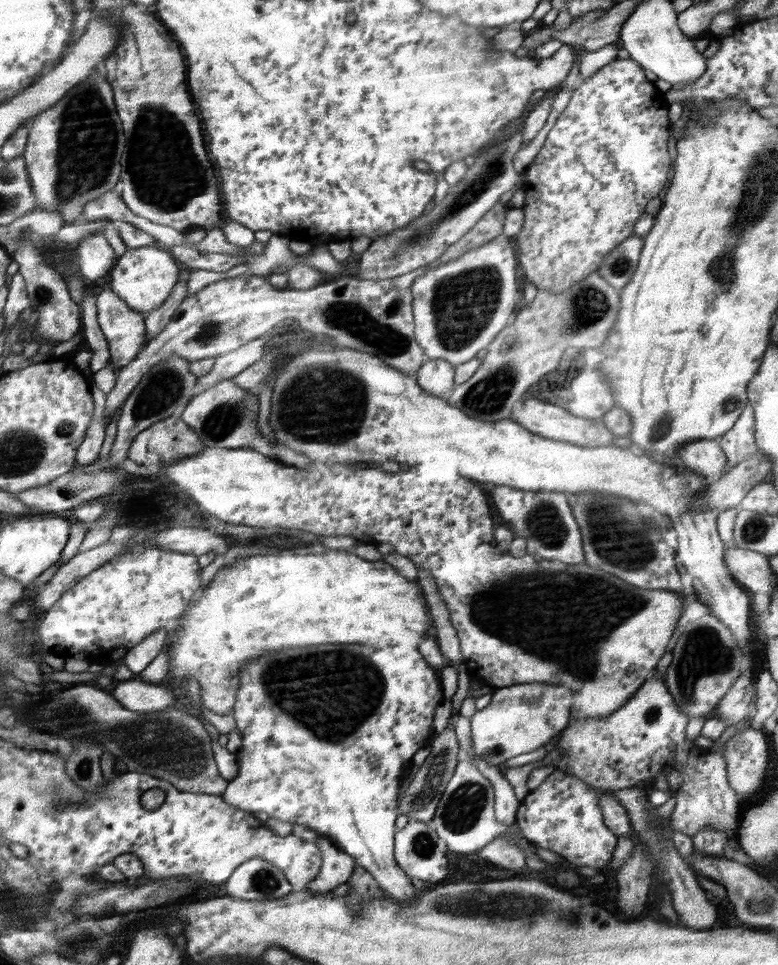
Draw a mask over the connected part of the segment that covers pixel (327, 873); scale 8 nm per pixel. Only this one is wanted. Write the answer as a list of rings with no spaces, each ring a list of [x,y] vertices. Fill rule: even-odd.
[[[319,837],[316,844],[322,851],[322,864],[318,876],[306,885],[306,889],[316,894],[330,893],[352,876],[355,860],[334,838]]]

